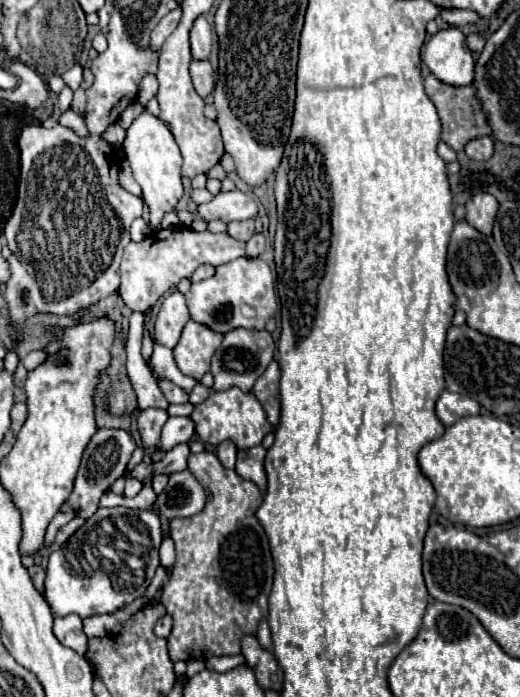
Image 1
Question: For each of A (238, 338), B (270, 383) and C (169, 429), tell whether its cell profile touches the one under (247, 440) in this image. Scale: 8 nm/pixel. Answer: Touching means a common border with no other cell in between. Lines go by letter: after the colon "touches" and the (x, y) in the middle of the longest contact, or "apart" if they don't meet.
A: touches (232, 387)
B: touches (262, 408)
C: touches (193, 426)

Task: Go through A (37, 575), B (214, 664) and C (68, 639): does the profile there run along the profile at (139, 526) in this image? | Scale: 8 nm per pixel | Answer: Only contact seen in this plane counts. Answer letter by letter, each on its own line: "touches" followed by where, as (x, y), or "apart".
A: touches (44, 582)
B: apart
C: touches (70, 613)

